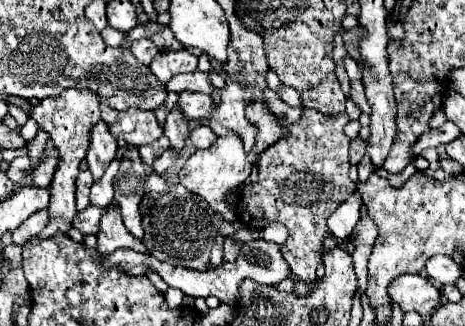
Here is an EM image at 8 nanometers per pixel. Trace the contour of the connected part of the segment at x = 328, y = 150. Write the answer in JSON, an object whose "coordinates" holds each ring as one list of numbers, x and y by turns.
{"coordinates":[[303,108,300,121,288,125,284,139,280,137,262,153,258,181,246,185,238,203,238,217,248,229,264,229,274,221,288,227,290,237,284,243,284,259,302,279,316,279,316,267,322,261,322,239,328,233,326,219,356,191,354,181,348,177,350,141,344,135,348,121,346,113,328,117,316,109]]}

